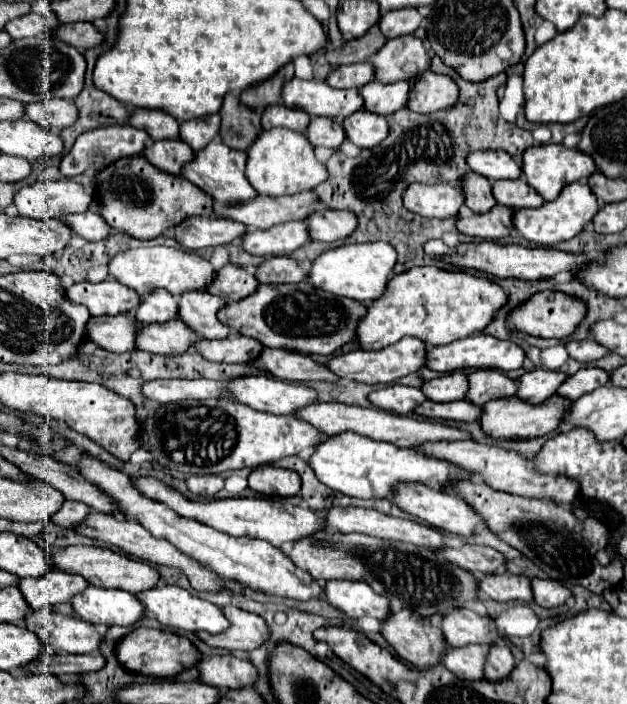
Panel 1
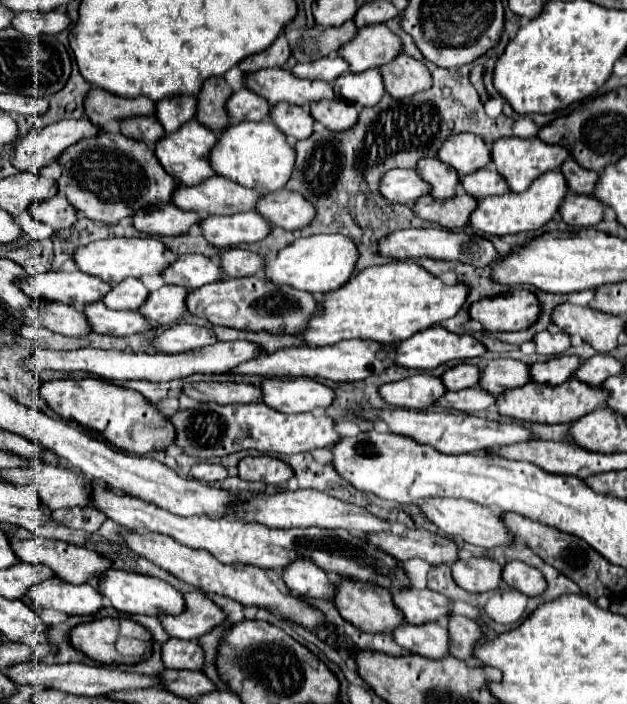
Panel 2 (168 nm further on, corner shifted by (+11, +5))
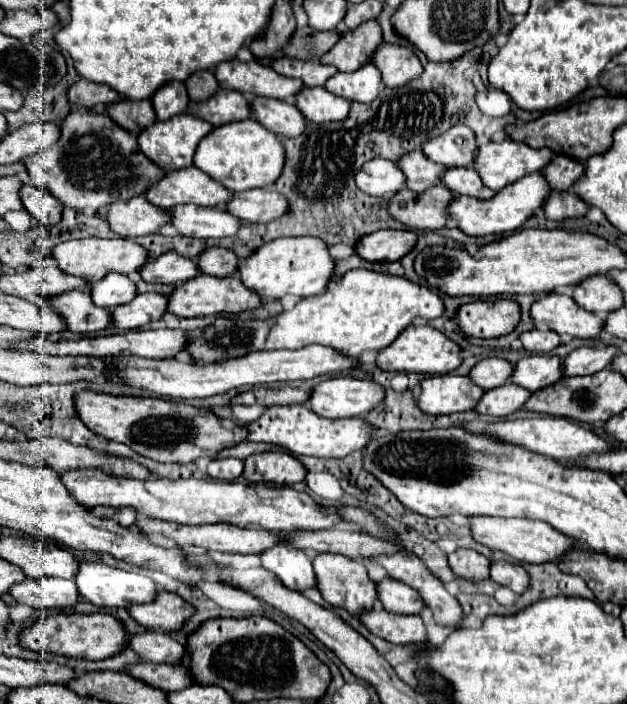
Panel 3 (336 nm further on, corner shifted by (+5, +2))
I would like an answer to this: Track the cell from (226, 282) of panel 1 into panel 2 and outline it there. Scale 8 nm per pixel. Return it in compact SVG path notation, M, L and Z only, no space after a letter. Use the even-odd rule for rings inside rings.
M180 255L160 277L170 285L180 285L190 291L222 279L224 273L218 263L204 255Z

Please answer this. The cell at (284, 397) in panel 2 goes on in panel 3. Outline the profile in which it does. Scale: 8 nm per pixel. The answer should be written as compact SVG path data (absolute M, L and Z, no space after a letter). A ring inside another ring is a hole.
M330 378L310 390L306 406L324 418L364 416L382 402L382 386L372 380Z

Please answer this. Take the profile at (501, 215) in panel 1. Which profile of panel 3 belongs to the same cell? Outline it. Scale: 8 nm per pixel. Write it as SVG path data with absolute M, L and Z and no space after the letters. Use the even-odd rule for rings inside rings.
M446 184L430 188L430 192L416 194L404 188L388 204L390 214L406 224L412 230L436 230L444 228L450 214L448 208L454 202L456 194L446 188Z

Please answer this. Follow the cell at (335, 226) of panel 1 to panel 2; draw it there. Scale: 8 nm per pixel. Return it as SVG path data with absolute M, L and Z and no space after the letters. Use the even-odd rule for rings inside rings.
M288 189L260 193L256 211L262 217L268 217L268 221L272 221L274 227L282 227L288 231L306 227L316 215L314 207L300 193Z

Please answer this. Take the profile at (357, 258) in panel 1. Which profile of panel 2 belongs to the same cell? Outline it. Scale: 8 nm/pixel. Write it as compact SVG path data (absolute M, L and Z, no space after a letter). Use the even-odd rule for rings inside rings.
M312 235L300 237L294 243L280 249L274 257L270 257L264 265L264 279L274 285L288 285L300 291L308 291L312 295L322 295L342 287L352 275L358 259L356 245L342 235Z

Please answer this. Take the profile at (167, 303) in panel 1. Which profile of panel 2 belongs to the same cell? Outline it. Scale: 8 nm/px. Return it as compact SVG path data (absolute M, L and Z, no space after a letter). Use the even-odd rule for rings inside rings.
M128 279L112 285L112 289L102 297L108 309L128 309L136 311L148 297L148 289L140 279Z

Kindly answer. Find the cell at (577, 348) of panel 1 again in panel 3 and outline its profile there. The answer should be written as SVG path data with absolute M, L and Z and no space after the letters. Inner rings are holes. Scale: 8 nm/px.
M534 328L530 332L524 332L520 336L520 342L524 344L524 348L530 354L548 354L562 344L558 334L554 334L550 330L538 330L538 328Z

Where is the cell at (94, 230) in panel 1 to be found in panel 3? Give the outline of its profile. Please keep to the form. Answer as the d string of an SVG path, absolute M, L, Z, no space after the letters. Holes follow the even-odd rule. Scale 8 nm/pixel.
M34 184L22 186L20 192L24 208L42 224L42 226L56 226L62 220L64 204L58 202L48 190L34 188Z

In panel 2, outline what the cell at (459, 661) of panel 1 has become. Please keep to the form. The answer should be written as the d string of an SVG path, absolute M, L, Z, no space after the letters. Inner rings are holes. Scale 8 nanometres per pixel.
M402 623L392 631L392 639L410 653L422 657L444 657L448 655L448 631L444 623L424 623L424 625L410 625Z

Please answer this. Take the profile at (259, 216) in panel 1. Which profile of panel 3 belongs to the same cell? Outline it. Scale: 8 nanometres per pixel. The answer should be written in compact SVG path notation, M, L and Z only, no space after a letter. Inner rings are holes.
M184 168L182 172L166 172L166 176L146 192L146 200L160 208L174 208L176 204L226 206L232 200L232 192L202 170Z

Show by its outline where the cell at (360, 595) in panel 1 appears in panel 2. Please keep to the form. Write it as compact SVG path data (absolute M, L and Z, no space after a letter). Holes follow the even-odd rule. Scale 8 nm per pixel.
M296 561L296 565L284 567L282 579L288 585L288 589L294 591L298 597L304 597L304 599L334 597L332 575L324 573L322 569L316 569L316 565L308 565L308 561Z

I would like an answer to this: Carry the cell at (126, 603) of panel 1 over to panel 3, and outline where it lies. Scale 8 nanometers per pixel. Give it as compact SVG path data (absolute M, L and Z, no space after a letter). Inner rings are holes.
M28 578L22 584L16 584L10 594L20 604L48 610L72 608L80 600L76 582L64 578Z

